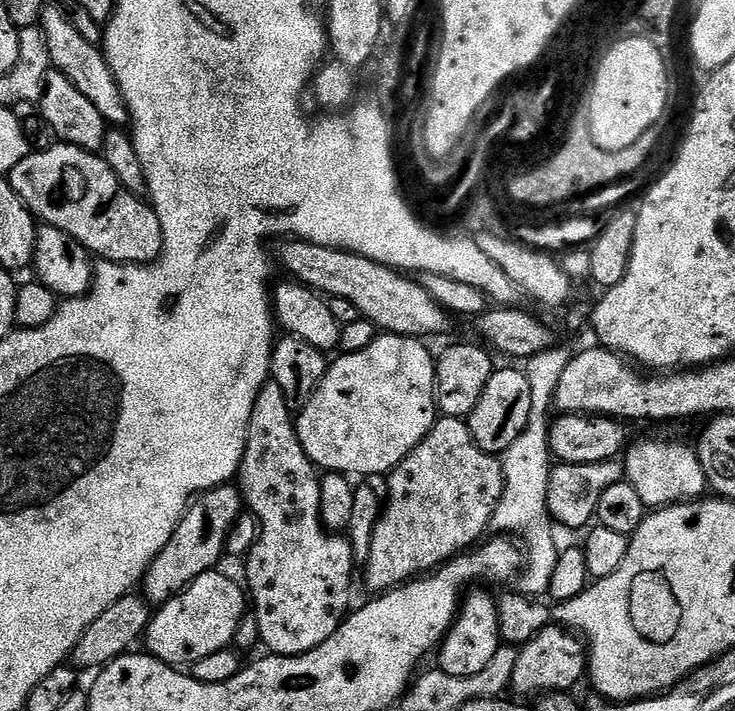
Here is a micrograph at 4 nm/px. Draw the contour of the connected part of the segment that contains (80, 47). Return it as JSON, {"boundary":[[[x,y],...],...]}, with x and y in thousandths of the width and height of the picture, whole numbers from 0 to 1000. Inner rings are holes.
{"boundary":[[[61,10],[60,17],[54,21],[53,38],[60,42],[63,65],[68,70],[71,83],[71,96],[90,104],[90,110],[95,110],[95,115],[101,115],[101,121],[106,121],[106,127],[112,127],[112,132],[117,132],[117,138],[122,138],[122,145],[133,153],[133,160],[139,160],[143,176],[173,176],[177,169],[174,150],[166,127],[150,98],[147,83],[129,60],[118,58],[102,41],[97,21],[91,15],[87,18],[82,11]]]}

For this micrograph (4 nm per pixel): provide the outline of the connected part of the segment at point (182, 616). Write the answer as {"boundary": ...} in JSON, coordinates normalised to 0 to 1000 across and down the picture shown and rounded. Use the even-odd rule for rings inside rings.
{"boundary":[[[297,803],[278,805],[249,833],[242,834],[229,848],[216,851],[215,859],[201,878],[199,890],[200,916],[214,928],[235,937],[259,937],[275,925],[286,925],[286,920],[306,916],[317,904],[320,887],[324,886],[325,876],[335,862],[335,833],[328,823],[327,828],[313,812],[303,810]]]}

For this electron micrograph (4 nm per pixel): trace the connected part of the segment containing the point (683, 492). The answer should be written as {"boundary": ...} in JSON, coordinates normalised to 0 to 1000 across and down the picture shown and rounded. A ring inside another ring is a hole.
{"boundary":[[[871,619],[867,624],[860,622],[853,626],[846,651],[852,675],[868,692],[882,717],[951,703],[965,685],[955,650],[947,643],[947,632],[941,627],[935,630],[931,624],[913,624],[909,619]]]}

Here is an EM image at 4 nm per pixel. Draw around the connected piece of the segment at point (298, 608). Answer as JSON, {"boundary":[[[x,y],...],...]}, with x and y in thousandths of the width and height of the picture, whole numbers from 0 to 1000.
{"boundary":[[[374,537],[361,540],[346,565],[346,577],[340,582],[340,599],[337,601],[337,620],[332,643],[327,651],[324,665],[324,688],[331,699],[331,707],[336,719],[347,726],[354,736],[354,754],[348,758],[348,765],[337,775],[335,792],[337,792],[337,821],[336,831],[340,834],[340,850],[351,869],[351,886],[354,887],[354,906],[365,910],[363,916],[371,923],[410,923],[444,903],[449,892],[460,886],[460,880],[467,875],[469,866],[476,859],[473,848],[479,844],[479,799],[482,800],[482,783],[479,779],[479,764],[473,761],[472,752],[459,751],[441,741],[439,731],[435,730],[435,669],[433,660],[426,653],[423,644],[411,633],[411,622],[403,609],[403,594],[399,575],[384,549]]]}

